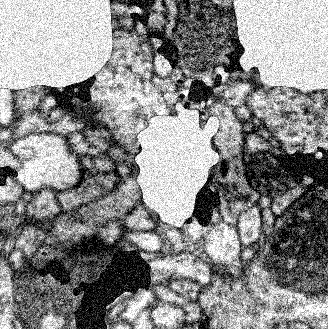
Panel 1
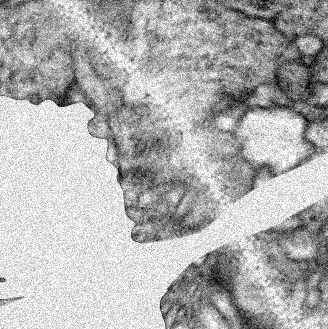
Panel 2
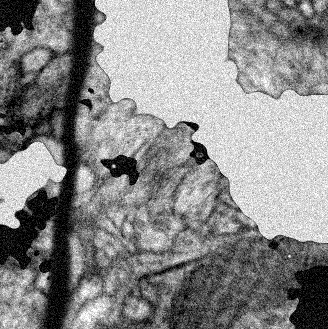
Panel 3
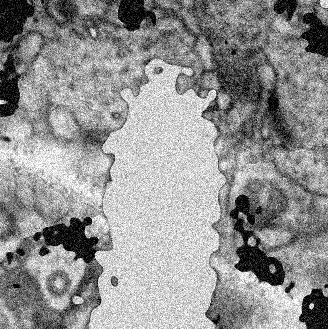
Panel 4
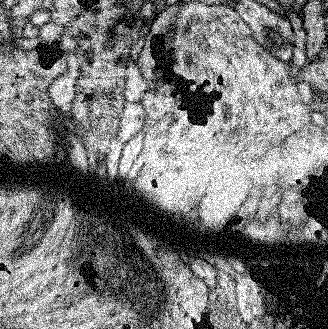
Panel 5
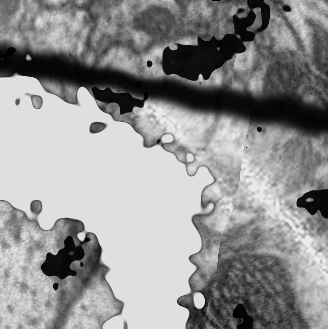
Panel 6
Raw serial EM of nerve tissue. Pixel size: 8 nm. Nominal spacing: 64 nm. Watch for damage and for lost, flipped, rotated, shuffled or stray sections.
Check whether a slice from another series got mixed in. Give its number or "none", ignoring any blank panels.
6

